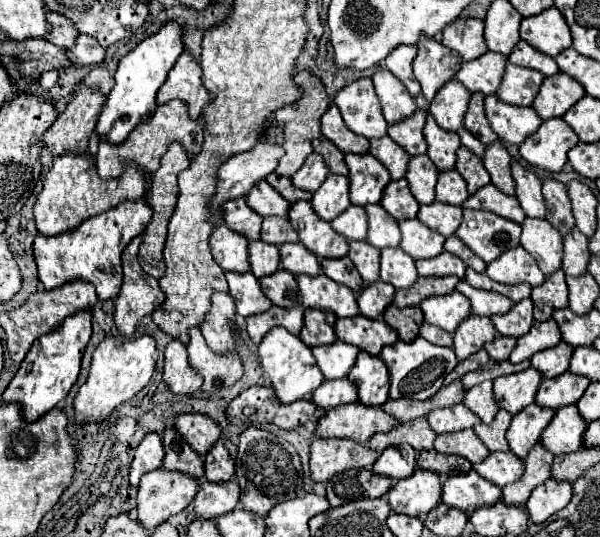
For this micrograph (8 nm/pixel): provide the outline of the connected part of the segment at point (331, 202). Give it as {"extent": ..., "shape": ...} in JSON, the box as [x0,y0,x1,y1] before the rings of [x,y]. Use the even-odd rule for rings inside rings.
{"extent":[312,174,350,222],"shape":[[[328,174],[322,186],[314,192],[312,206],[316,214],[330,222],[338,214],[342,214],[350,206],[350,196],[348,196],[348,178],[338,176],[338,174]]]}

